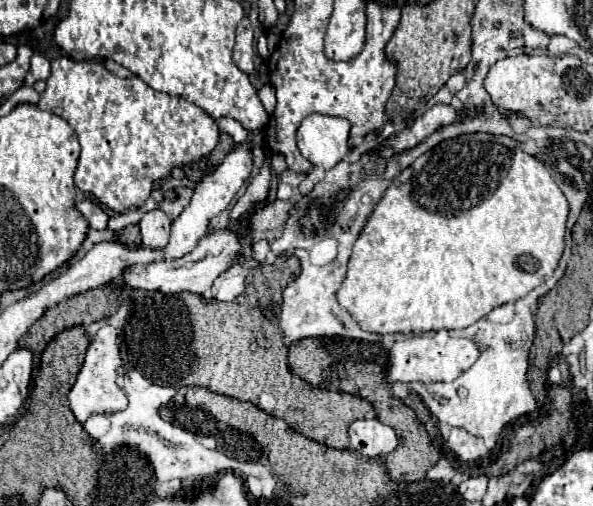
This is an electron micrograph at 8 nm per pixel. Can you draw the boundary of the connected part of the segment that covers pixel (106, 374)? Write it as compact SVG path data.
M105 325L93 336L85 352L85 362L77 374L77 382L67 394L69 408L75 414L77 422L83 424L93 414L113 414L127 408L127 396L117 384L117 378L121 376L121 368L123 368L123 360L117 344L117 329L111 325Z

